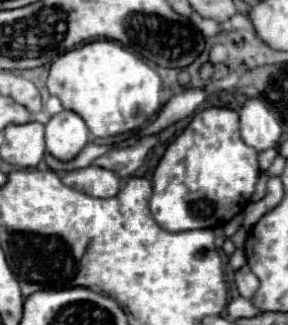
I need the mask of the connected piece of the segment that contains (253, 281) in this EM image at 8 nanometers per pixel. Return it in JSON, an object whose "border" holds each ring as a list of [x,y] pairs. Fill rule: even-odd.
{"border":[[[242,266],[238,272],[236,272],[236,286],[238,286],[238,292],[240,296],[244,298],[252,298],[260,286],[256,274],[248,268],[248,266]]]}

